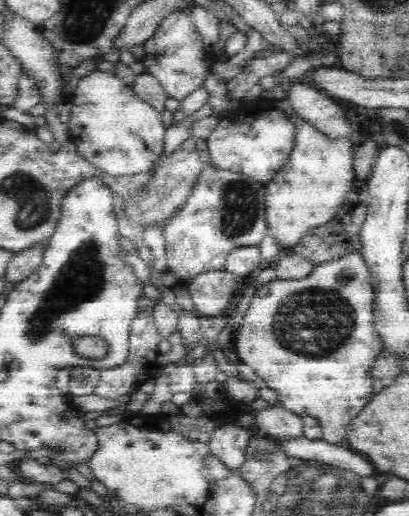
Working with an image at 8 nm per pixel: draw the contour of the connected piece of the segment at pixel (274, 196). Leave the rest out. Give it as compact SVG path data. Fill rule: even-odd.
M289 111L296 126L295 143L291 155L279 171L264 184L266 224L271 235L283 249L293 249L301 243L309 229L327 225L336 216L337 209L346 208L347 193L351 191L355 174L354 150L351 138L329 139L311 124Z

